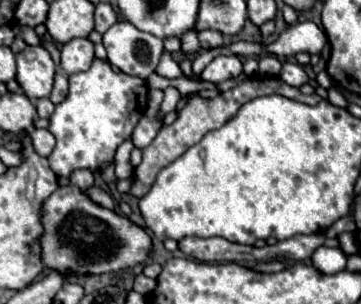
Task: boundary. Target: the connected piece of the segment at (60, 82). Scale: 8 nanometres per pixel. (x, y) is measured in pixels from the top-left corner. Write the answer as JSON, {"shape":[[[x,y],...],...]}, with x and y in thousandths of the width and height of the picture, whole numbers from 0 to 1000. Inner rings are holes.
{"shape":[[[161,240],[155,260],[150,260],[150,293],[139,306],[139,332],[150,345],[161,345],[161,339],[172,339],[183,326],[183,313],[188,313],[188,247],[183,240]]]}

